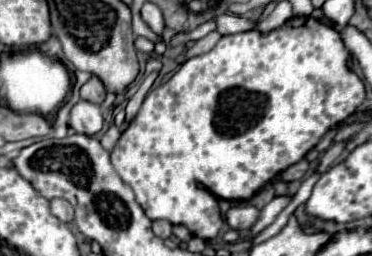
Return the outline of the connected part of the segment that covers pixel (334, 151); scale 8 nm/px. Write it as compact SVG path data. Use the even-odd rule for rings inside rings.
M336 142L336 144L332 144L332 146L320 156L318 166L316 166L316 172L324 172L324 170L328 170L328 168L332 166L332 162L342 154L342 150L344 150L344 142Z

